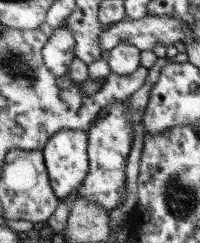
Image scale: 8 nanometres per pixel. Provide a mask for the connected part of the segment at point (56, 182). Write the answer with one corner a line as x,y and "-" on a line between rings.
64,129
48,141
43,149
52,187
64,199
76,192
90,171
89,133

